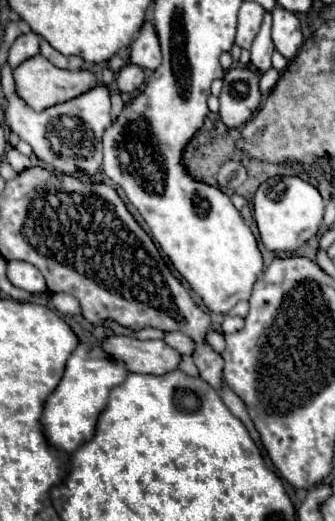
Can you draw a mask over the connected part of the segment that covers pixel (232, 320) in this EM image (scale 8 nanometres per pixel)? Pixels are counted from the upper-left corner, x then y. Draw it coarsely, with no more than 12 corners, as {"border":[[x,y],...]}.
{"border":[[224,317],[222,331],[236,333],[244,327],[242,317]]}

